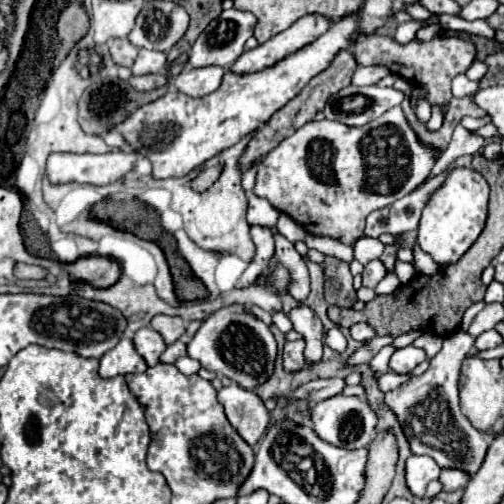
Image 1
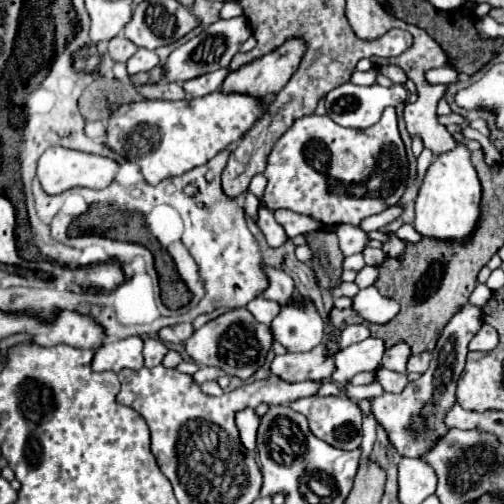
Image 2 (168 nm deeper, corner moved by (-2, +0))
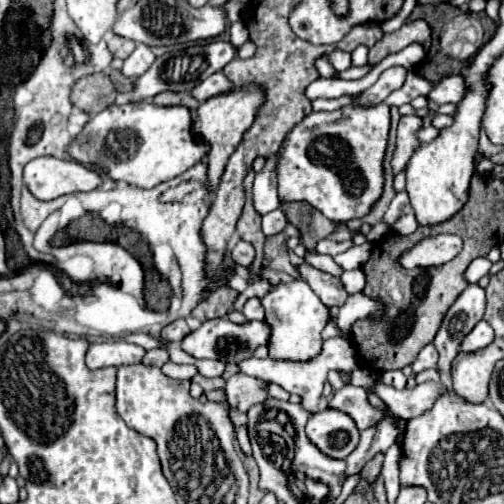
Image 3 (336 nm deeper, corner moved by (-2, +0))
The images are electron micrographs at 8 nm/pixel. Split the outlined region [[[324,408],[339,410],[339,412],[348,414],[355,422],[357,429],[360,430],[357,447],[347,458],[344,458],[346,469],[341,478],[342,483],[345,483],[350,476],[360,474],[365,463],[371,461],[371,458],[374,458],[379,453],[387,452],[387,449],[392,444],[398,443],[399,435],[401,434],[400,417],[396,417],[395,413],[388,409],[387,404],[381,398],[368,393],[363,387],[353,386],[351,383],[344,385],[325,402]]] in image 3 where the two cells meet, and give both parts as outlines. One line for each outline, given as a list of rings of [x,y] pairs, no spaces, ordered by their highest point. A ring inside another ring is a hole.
[[[351,383],[334,392],[331,398],[325,402],[324,408],[348,414],[360,431],[375,425],[384,416],[382,410],[371,406],[368,391],[363,387],[353,386]]]
[[[368,393],[368,400],[371,406],[382,410],[384,416],[375,425],[360,431],[357,447],[347,458],[344,458],[346,469],[341,478],[342,483],[345,483],[350,476],[360,474],[365,463],[371,461],[371,458],[374,458],[379,453],[387,452],[387,449],[392,444],[398,443],[399,435],[401,434],[400,417],[396,417],[395,413],[392,413],[387,404],[378,396]]]

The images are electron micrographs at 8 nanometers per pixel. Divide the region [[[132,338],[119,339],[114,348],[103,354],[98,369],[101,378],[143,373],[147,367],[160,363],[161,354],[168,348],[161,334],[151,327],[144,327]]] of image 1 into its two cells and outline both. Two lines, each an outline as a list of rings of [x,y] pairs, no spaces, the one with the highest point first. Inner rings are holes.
[[[144,327],[137,330],[133,335],[135,349],[147,363],[147,367],[156,366],[160,363],[160,356],[167,349],[167,345],[161,337],[161,334],[151,327]]]
[[[121,338],[114,348],[108,350],[100,358],[98,369],[101,378],[114,378],[130,373],[143,373],[147,370],[147,363],[135,349],[131,338]]]

